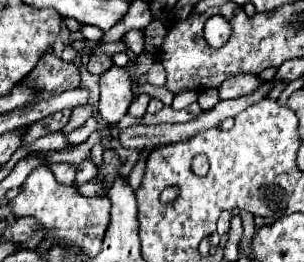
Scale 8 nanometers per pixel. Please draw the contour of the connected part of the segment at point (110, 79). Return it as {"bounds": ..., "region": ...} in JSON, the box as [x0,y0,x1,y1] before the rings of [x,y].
{"bounds":[99,67,133,123],"region":[[[111,67],[101,75],[101,101],[99,113],[107,123],[117,123],[133,101],[131,79],[123,67]]]}

